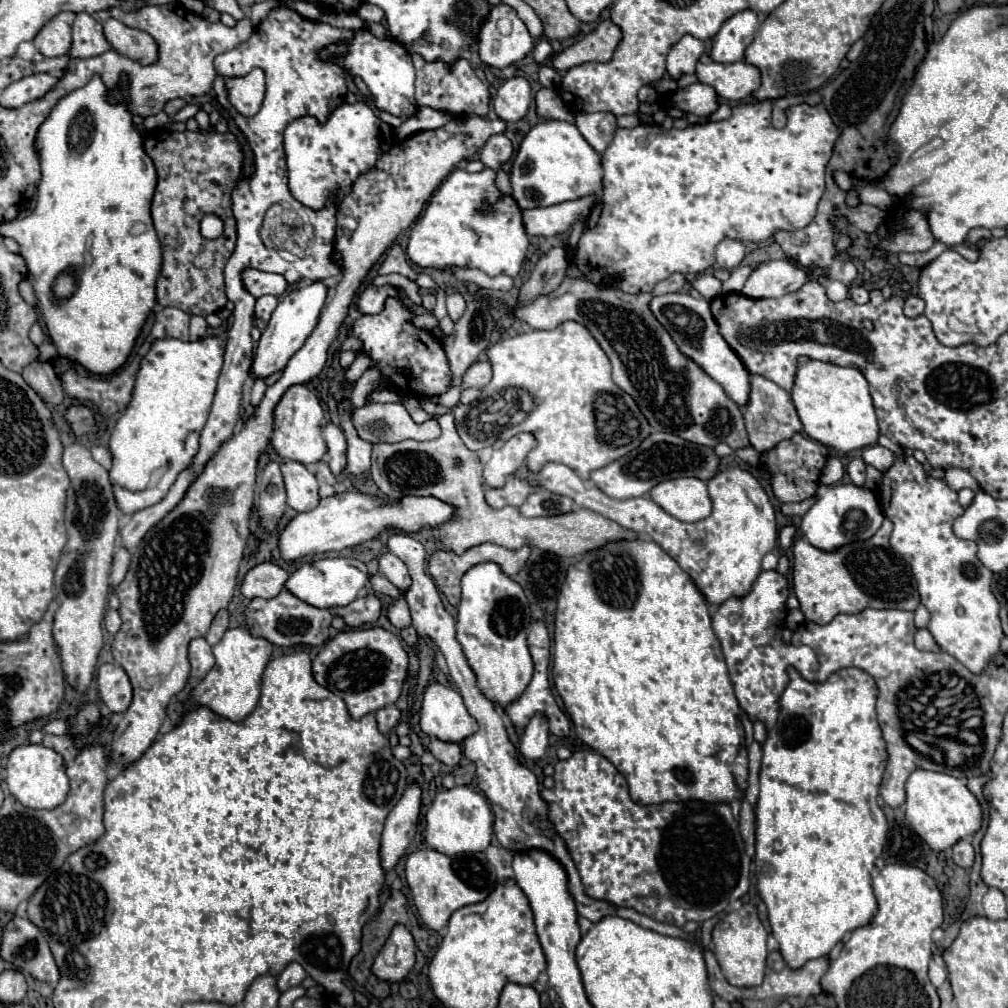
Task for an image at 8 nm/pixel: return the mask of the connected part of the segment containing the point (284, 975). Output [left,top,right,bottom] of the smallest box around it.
[277,962,305,992]

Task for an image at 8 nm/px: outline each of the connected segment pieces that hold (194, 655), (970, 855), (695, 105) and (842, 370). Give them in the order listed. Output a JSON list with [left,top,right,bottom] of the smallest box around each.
[[189,638,215,678],[953,840,975,868],[669,82,719,116],[791,356,879,452]]

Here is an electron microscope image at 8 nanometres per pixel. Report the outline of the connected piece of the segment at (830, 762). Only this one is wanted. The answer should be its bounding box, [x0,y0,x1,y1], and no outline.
[755,668,889,968]

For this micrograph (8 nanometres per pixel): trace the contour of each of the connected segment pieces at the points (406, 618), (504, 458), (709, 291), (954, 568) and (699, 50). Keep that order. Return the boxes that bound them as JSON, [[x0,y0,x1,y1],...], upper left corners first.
[[387,594,411,630],[483,432,537,486],[693,274,723,302],[879,456,1003,674],[667,36,705,80]]

